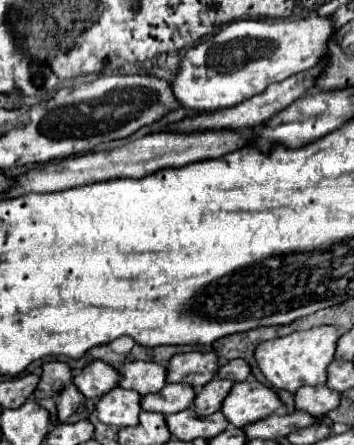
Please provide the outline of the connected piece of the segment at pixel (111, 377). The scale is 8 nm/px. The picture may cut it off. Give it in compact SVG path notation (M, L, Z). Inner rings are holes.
M105 361L89 363L79 375L75 375L73 385L89 399L101 399L107 391L119 385L119 371Z

